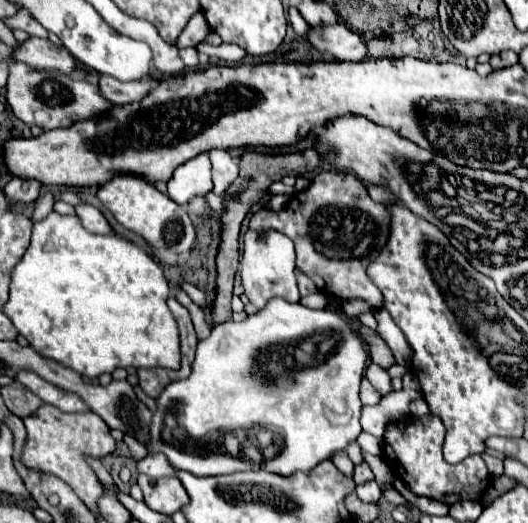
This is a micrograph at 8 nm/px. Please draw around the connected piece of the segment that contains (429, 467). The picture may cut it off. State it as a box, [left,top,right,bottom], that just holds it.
[385,415,489,505]

